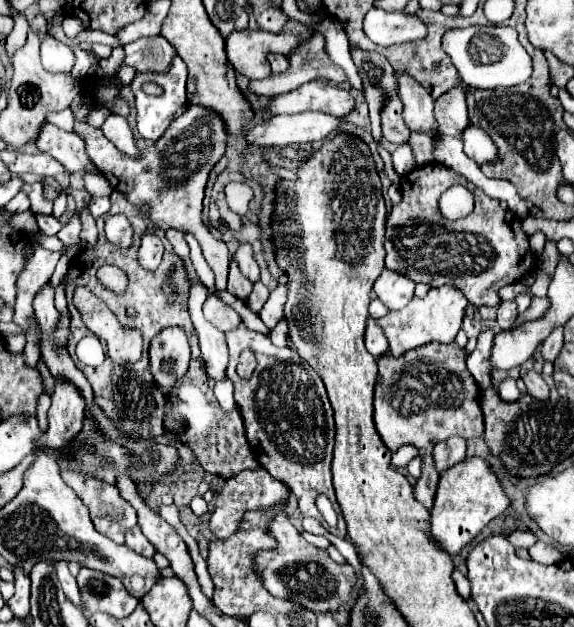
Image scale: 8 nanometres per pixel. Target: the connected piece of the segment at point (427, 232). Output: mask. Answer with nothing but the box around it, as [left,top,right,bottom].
[386,162,536,306]

